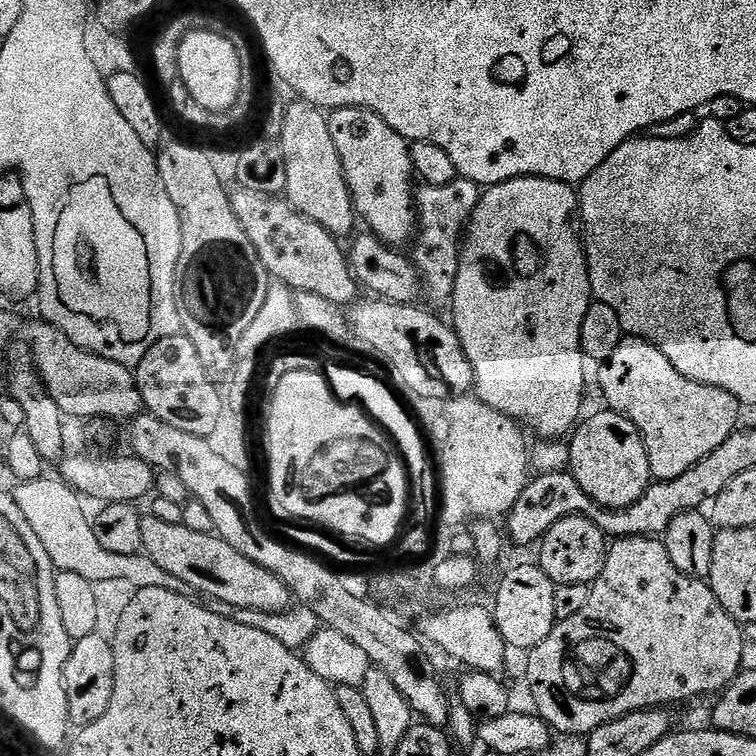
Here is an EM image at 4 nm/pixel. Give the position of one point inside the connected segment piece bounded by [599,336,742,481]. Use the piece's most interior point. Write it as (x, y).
(680, 420)

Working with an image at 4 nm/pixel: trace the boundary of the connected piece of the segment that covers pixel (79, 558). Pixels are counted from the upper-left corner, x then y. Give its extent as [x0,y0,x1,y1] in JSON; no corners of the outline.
[10,479,118,584]

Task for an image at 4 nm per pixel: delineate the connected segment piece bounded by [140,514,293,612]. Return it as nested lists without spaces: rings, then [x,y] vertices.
[[[145,515],[140,522],[142,552],[148,555],[162,571],[177,580],[177,585],[204,598],[218,598],[233,608],[266,612],[286,612],[293,603],[288,588],[270,570],[262,570],[250,558],[238,554],[232,546],[226,546],[222,538],[212,532],[198,533],[184,524],[162,522],[162,518]]]

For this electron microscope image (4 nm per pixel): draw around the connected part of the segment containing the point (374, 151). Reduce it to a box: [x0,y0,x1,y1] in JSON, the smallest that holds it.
[327,108,416,246]

